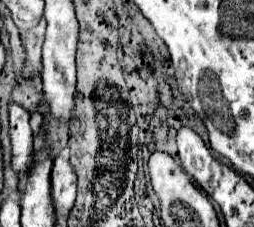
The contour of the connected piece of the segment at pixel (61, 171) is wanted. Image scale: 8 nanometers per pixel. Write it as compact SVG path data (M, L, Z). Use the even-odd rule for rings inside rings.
M58 155L52 167L52 199L54 207L70 209L76 199L76 173L68 159Z

